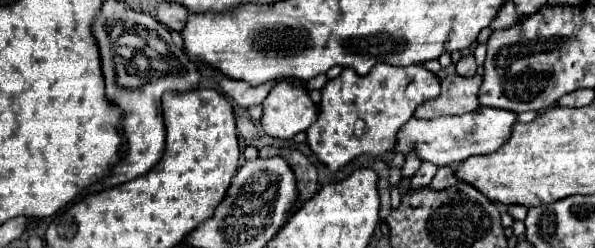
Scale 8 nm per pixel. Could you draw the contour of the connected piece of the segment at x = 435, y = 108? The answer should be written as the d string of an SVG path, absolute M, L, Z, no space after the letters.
M450 74L442 78L442 92L432 98L432 102L426 102L424 106L416 108L414 118L440 118L450 114L466 114L480 106L478 102L478 88L482 84L480 76L462 78L458 74Z

